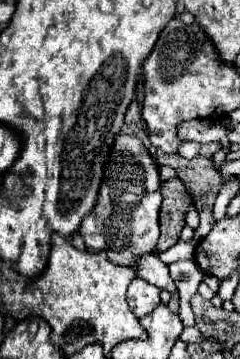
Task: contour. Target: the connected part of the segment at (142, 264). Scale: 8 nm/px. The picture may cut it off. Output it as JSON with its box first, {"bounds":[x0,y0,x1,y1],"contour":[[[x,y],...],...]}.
{"bounds":[131,254,177,294],"contour":[[[157,254],[139,256],[131,268],[133,268],[137,278],[143,278],[143,280],[155,284],[157,288],[167,288],[171,294],[177,290],[171,276],[169,276],[167,264],[163,264]]]}

